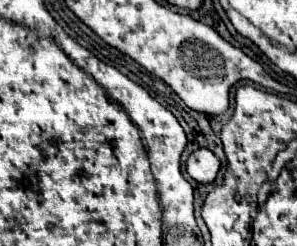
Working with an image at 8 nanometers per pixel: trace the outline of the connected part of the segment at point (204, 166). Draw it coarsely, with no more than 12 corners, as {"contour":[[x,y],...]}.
{"contour":[[208,148],[190,154],[186,170],[198,184],[214,182],[220,160]]}

